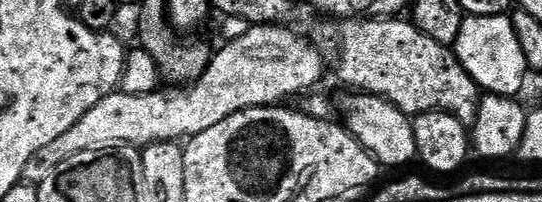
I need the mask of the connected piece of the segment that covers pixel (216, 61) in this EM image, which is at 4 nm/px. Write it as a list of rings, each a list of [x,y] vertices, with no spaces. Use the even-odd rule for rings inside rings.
[[[250,26],[243,36],[229,38],[226,43],[214,53],[207,72],[188,88],[169,88],[166,94],[115,92],[95,104],[79,124],[27,160],[24,181],[39,184],[63,160],[71,160],[79,152],[111,150],[115,146],[144,148],[156,142],[180,143],[194,138],[199,132],[207,132],[207,128],[215,128],[219,120],[235,116],[235,112],[284,103],[284,98],[311,89],[327,70],[312,42],[287,26]]]

